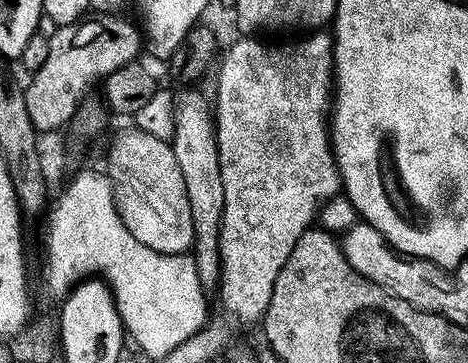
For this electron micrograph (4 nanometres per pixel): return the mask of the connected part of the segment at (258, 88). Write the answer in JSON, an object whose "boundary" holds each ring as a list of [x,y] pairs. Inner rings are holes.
{"boundary":[[[312,32],[297,38],[297,42],[259,42],[256,36],[237,37],[216,74],[214,121],[224,201],[218,291],[225,316],[244,326],[257,325],[263,319],[274,292],[274,280],[278,280],[286,256],[294,252],[298,236],[313,225],[325,200],[342,190],[330,137],[330,103],[334,98],[332,36]]]}

